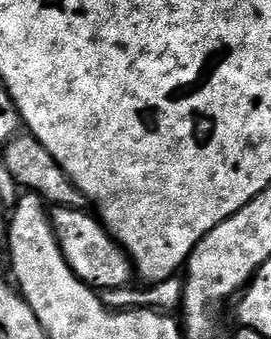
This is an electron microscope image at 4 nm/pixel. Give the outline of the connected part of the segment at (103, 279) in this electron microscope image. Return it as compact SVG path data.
M57 206L52 210L52 225L58 246L62 249L64 260L72 272L87 286L99 291L119 290L121 286L130 286L136 271L125 250L115 242L114 237L93 213L85 214L82 208Z

